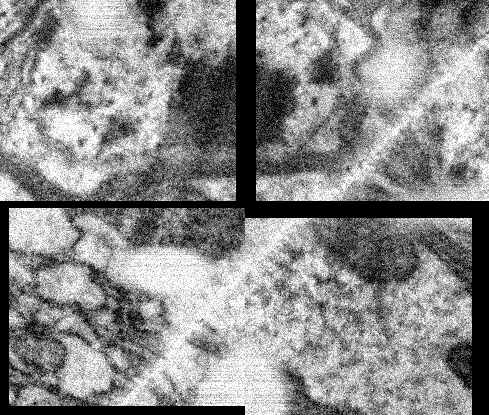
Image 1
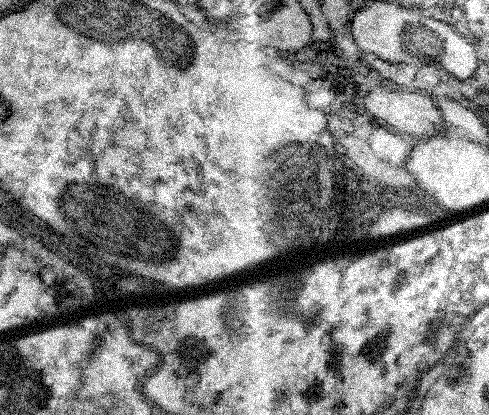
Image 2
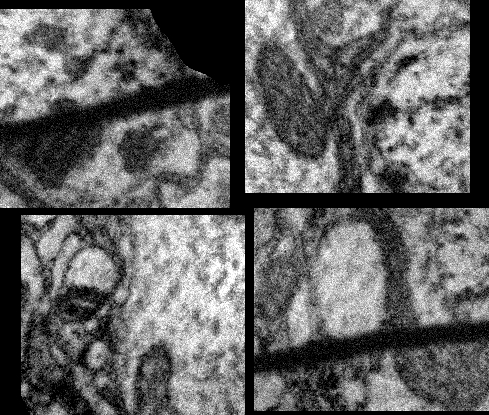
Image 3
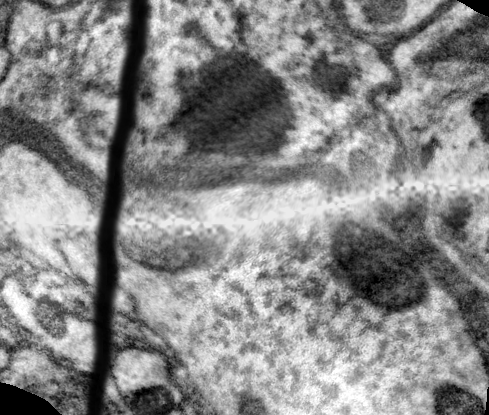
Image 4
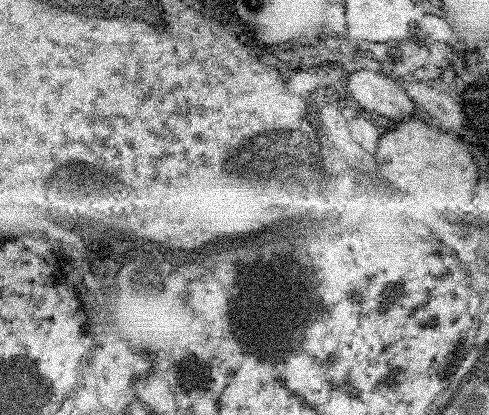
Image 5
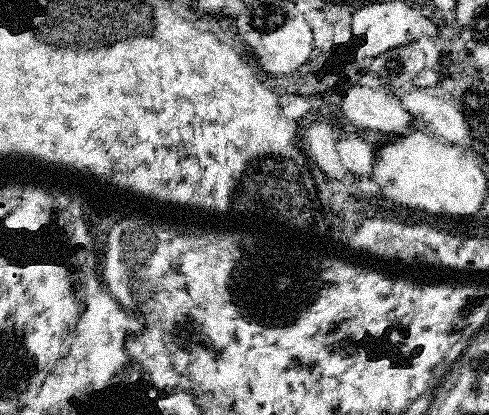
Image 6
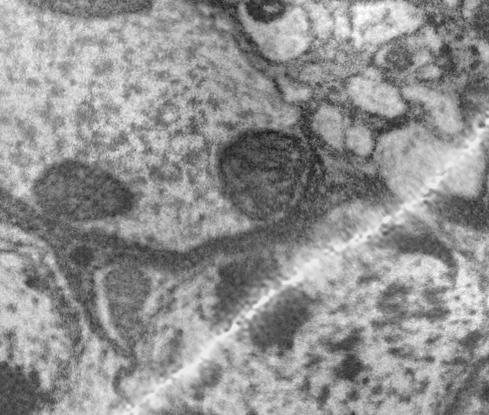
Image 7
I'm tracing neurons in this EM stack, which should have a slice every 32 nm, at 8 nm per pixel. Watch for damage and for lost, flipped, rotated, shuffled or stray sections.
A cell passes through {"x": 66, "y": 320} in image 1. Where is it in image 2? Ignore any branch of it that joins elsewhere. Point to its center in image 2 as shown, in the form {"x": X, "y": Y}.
{"x": 401, "y": 74}

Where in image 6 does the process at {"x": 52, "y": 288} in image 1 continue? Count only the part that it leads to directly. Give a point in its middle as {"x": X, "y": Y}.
{"x": 373, "y": 111}

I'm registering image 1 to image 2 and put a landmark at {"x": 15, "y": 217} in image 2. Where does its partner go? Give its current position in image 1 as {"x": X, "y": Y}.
{"x": 464, "y": 259}

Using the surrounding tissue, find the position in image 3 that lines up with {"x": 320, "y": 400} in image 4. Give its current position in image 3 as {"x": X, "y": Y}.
{"x": 216, "y": 412}

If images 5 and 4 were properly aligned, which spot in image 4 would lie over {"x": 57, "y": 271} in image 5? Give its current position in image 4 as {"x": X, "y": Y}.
{"x": 461, "y": 211}

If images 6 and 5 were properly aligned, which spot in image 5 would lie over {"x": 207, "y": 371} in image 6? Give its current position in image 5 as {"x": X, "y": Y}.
{"x": 207, "y": 414}

